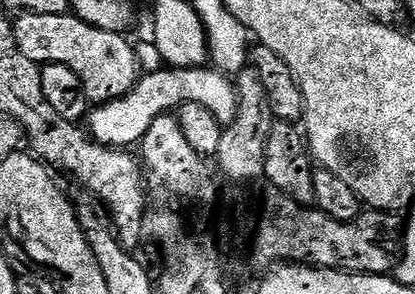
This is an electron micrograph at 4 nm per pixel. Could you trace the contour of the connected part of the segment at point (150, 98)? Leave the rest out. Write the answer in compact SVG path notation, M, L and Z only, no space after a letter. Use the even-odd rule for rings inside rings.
M207 66L195 68L166 67L154 73L144 73L136 85L121 98L100 103L94 107L87 118L90 135L104 146L129 148L140 143L153 120L159 115L176 111L182 103L199 103L210 109L223 125L229 125L239 109L237 89L232 79L221 71Z

